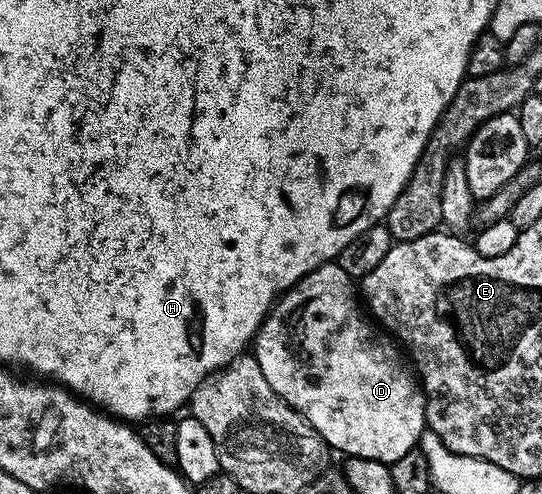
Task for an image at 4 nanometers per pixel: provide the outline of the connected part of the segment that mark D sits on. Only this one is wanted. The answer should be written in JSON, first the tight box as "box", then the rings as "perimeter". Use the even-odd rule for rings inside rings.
{"box":[253,263,427,466],"perimeter":[[[328,263],[317,267],[312,273],[302,277],[293,288],[287,290],[272,305],[271,312],[263,318],[263,326],[255,334],[253,355],[257,359],[265,379],[269,379],[269,387],[273,387],[273,391],[277,391],[277,395],[281,395],[281,399],[285,399],[289,405],[293,406],[323,436],[324,442],[332,450],[340,449],[347,457],[364,457],[391,466],[394,461],[401,459],[401,455],[409,455],[409,451],[418,446],[419,437],[427,424],[427,406],[421,382],[413,372],[412,366],[405,360],[400,346],[378,324],[373,323],[372,318],[365,312],[360,294],[357,292],[356,282],[349,275],[345,275],[345,271],[341,271],[338,263]]]}

